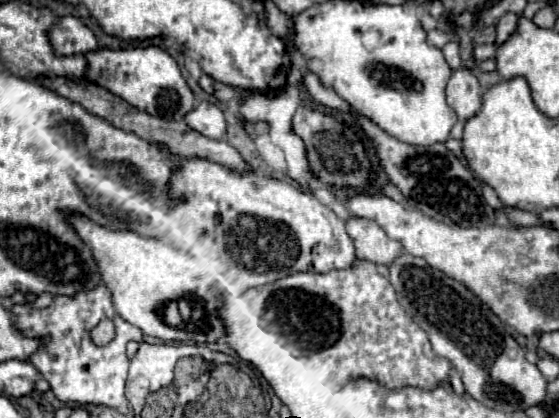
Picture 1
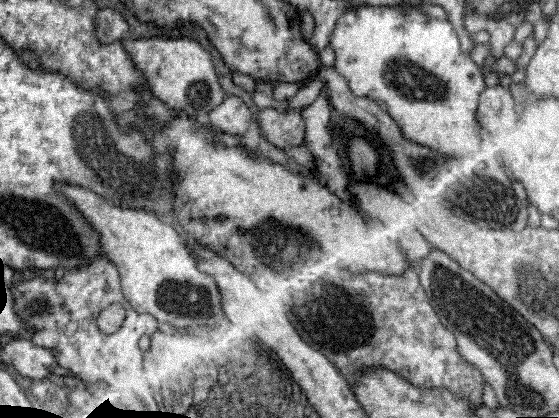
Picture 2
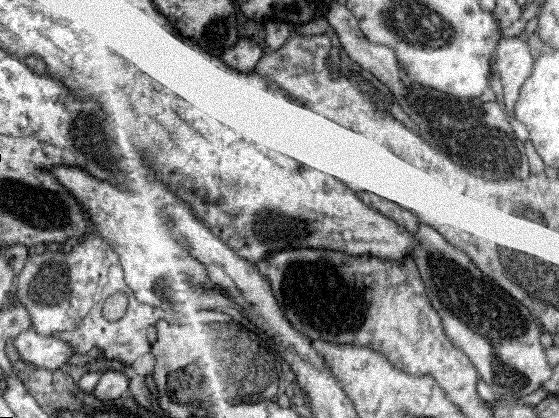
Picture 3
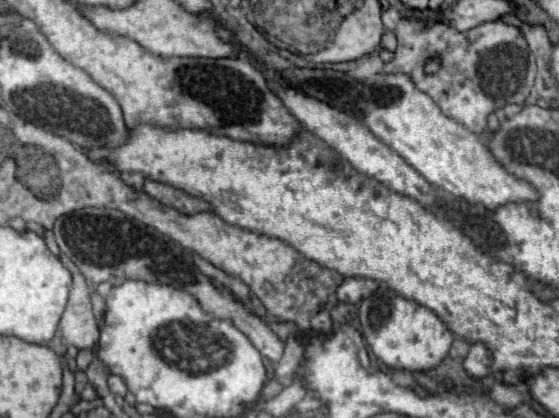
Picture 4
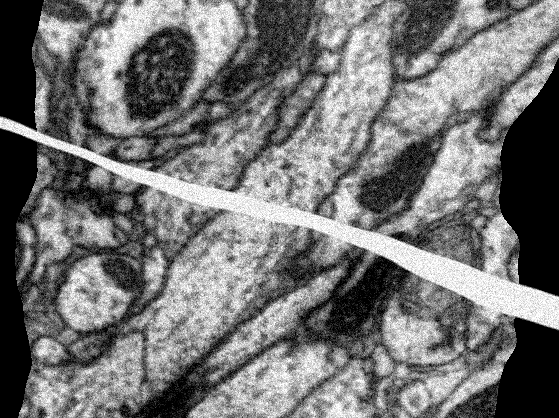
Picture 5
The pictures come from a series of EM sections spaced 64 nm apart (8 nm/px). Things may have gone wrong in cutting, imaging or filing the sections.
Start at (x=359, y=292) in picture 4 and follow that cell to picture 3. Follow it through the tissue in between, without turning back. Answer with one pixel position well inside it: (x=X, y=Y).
(x=245, y=55)

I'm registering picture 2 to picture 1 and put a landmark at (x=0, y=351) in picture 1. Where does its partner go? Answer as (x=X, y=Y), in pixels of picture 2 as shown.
(x=10, y=332)

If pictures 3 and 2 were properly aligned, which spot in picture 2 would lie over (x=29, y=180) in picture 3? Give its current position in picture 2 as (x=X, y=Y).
(x=23, y=190)

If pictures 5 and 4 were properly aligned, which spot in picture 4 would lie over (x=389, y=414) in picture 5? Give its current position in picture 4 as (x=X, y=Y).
(x=431, y=23)

